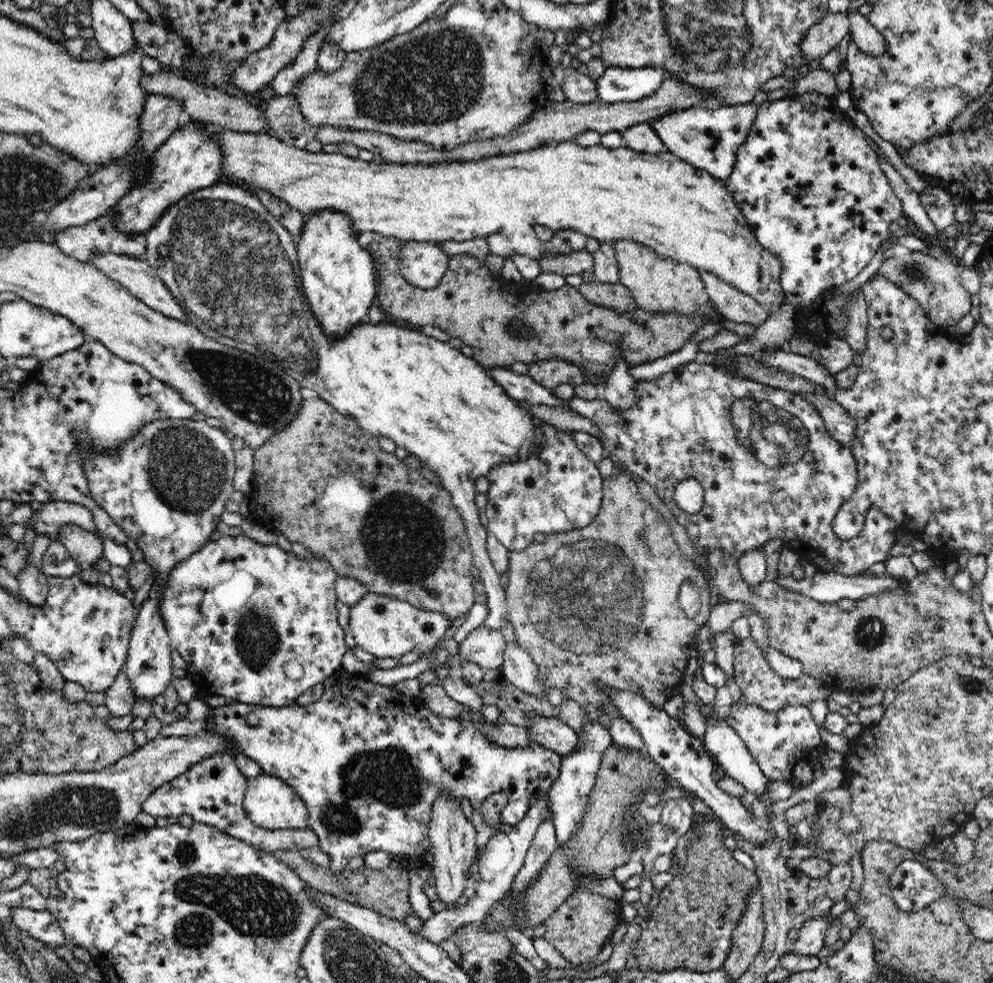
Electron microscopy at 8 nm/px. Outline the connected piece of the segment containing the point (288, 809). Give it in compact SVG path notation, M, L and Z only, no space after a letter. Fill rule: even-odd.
M262 772L255 778L248 779L243 809L254 825L268 830L309 828L307 806L301 801L295 790L281 778Z

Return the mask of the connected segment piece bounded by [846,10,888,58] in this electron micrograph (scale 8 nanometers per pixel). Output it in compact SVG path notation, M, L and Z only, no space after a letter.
M848 10L848 19L850 21L849 30L851 31L851 38L857 44L859 50L863 54L870 54L874 58L886 54L886 40L884 35L880 34L868 19L859 12Z

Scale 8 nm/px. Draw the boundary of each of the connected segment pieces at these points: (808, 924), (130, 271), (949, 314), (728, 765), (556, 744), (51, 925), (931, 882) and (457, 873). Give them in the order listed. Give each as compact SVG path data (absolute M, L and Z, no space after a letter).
M817 916L804 921L794 944L788 945L788 951L802 955L816 955L823 948L824 937L834 917Z
M98 252L92 256L90 263L98 270L101 270L108 278L120 282L120 284L130 291L130 294L135 295L142 302L147 303L156 311L174 319L179 319L180 322L190 323L189 319L184 314L184 309L180 308L180 303L176 297L172 296L164 281L158 276L155 268L149 265L144 259L130 258L129 256L120 256L113 252Z
M912 251L904 256L889 257L882 261L876 275L890 279L906 294L918 299L920 306L928 314L928 319L936 326L956 326L972 307L971 294L961 283L961 270L956 268L948 256L935 258L930 253Z
M714 707L710 710L710 714L704 714L706 719L706 734L702 739L704 746L719 763L725 774L731 776L742 784L748 792L757 795L758 800L762 800L765 790L767 789L768 778L761 771L759 764L754 760L750 751L746 748L744 741L739 737L739 734L727 723L727 719L720 715Z
M536 714L528 718L528 721L530 737L534 742L554 751L562 758L576 749L577 732L560 718L546 718Z
M12 907L11 916L14 925L45 944L60 948L68 943L57 917L47 909L38 911Z
M902 861L891 876L893 901L901 912L919 912L944 895L942 881L918 861Z
M438 793L433 802L432 818L429 819L429 837L433 844L432 876L436 880L438 898L448 910L459 908L463 901L462 892L470 884L468 868L475 863L476 829L461 809L459 800L452 793Z

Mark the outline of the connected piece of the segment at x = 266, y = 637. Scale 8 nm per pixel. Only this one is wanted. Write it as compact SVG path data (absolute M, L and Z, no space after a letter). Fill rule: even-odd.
M222 535L219 540L208 541L207 544L189 556L185 562L172 568L165 576L166 580L160 590L160 600L157 600L157 612L164 621L165 630L168 631L168 644L176 650L180 657L188 664L188 677L193 682L197 691L210 695L225 696L238 702L247 702L256 706L286 707L296 704L296 699L315 684L324 682L328 676L342 666L342 659L349 649L344 641L344 628L338 625L338 613L336 612L337 595L334 582L332 582L332 566L328 566L328 560L298 560L292 552L284 552L278 546L264 546L257 541L251 540L248 536L227 536ZM289 661L296 661L304 669L303 677L298 680L286 677L284 664Z

